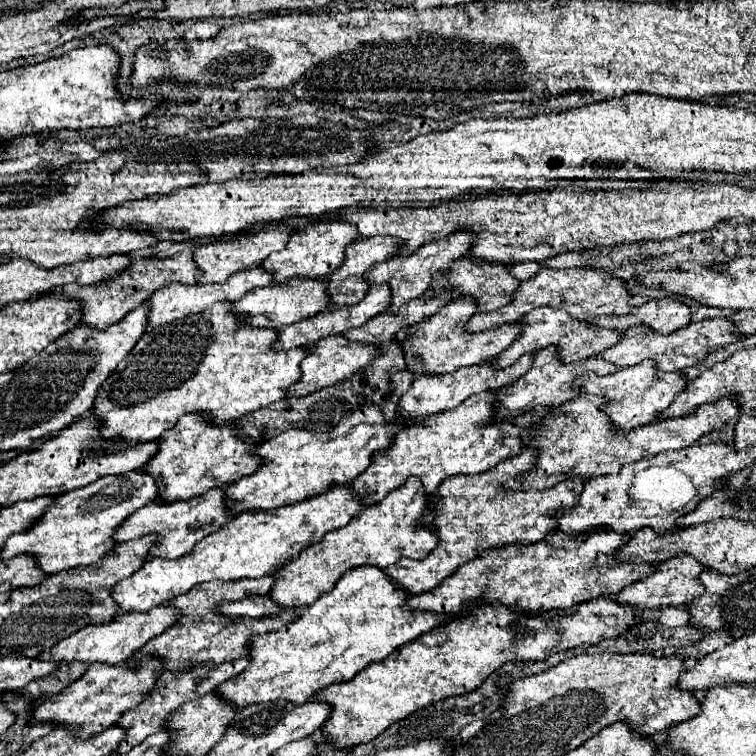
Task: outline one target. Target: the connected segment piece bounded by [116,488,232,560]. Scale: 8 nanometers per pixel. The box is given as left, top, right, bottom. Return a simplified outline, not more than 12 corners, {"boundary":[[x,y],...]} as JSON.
{"boundary":[[224,490],[150,502],[116,544],[156,534],[148,558],[178,558],[232,518]]}

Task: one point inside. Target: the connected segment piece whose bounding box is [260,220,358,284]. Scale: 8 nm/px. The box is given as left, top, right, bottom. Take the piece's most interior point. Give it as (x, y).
(316, 251)

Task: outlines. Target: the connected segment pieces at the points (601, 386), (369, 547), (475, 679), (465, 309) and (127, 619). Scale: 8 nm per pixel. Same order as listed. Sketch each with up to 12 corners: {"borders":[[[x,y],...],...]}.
{"borders":[[[642,362],[610,376],[582,374],[578,388],[606,396],[614,432],[666,410],[686,388],[680,372]],[[412,476],[272,572],[228,618],[308,606],[358,566],[422,560],[438,546]],[[608,596],[532,616],[476,606],[320,690],[320,730],[366,744],[506,662],[628,630]],[[456,298],[400,342],[412,374],[496,358],[518,322],[466,334],[474,298]],[[170,606],[84,626],[40,660],[128,660],[176,622]]]}

